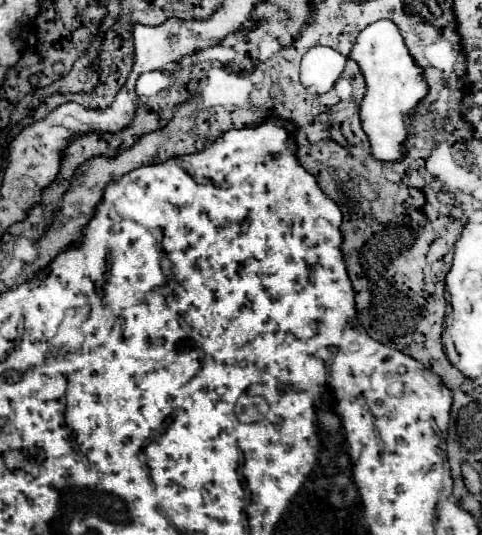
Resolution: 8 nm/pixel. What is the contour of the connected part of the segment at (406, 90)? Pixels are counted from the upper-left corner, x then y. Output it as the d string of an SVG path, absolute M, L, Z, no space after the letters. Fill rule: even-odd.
M381 19L367 25L357 35L357 41L349 53L349 59L351 57L375 57L375 59L355 59L367 85L365 97L359 105L359 113L361 113L361 125L371 143L371 155L383 163L401 161L403 157L407 157L405 143L409 139L409 121L417 105L429 93L429 83L423 75L423 69L411 57L399 27L389 19Z

